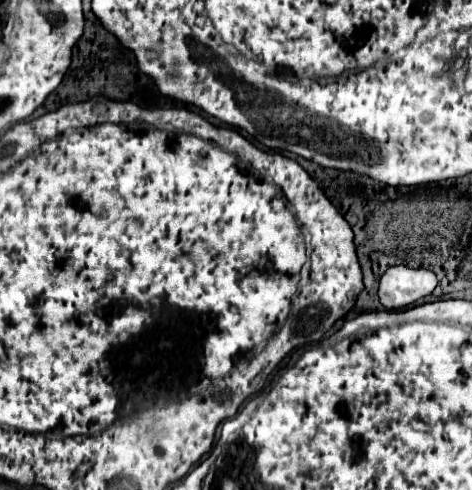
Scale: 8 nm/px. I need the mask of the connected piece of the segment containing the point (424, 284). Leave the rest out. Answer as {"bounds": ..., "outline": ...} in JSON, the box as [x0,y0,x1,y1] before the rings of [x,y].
{"bounds":[378,265,438,311],"outline":[[[394,265],[384,271],[378,285],[378,299],[388,311],[404,309],[418,299],[430,295],[438,285],[438,279],[428,269],[412,269],[406,265]]]}

